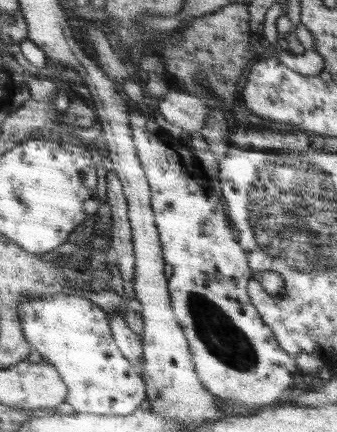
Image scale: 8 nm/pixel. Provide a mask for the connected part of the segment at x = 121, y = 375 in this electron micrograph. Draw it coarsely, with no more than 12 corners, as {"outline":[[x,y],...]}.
{"outline":[[79,295],[25,303],[25,336],[79,413],[127,416],[147,383],[108,314]]}

